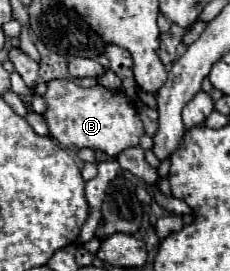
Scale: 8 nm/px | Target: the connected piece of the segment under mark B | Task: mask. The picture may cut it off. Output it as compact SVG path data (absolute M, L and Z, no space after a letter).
M55 79L47 83L45 101L47 101L45 121L49 127L49 135L65 149L79 151L83 147L89 147L99 149L109 157L117 157L123 149L139 145L143 125L137 117L135 105L123 95L123 91L113 93L103 85L83 89L77 87L71 79Z

